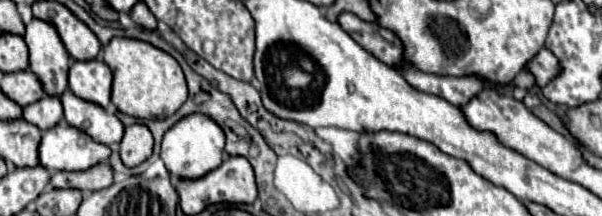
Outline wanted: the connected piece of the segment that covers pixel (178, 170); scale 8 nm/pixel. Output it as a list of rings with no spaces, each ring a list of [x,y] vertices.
[[[193,113],[189,117],[183,117],[165,133],[161,143],[161,159],[171,175],[179,179],[201,179],[203,175],[221,165],[223,147],[225,147],[225,135],[221,127],[213,119],[201,113]]]

